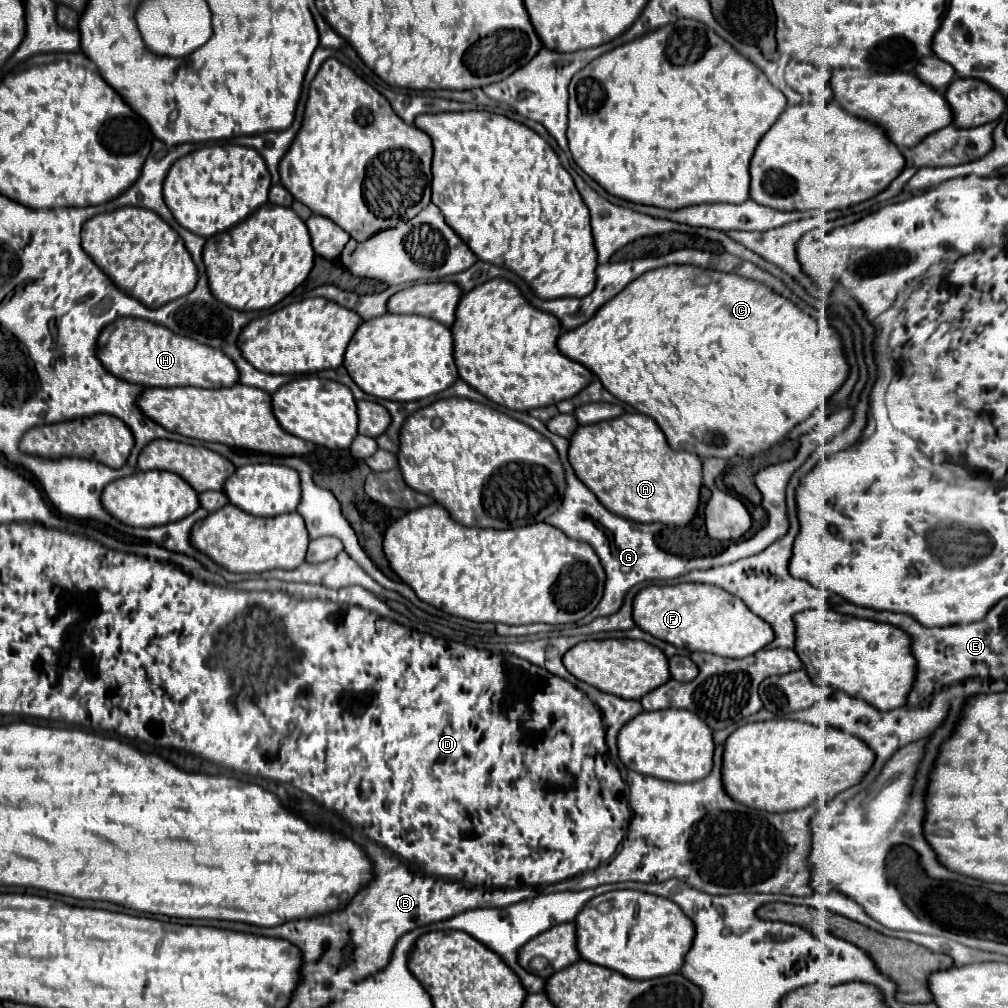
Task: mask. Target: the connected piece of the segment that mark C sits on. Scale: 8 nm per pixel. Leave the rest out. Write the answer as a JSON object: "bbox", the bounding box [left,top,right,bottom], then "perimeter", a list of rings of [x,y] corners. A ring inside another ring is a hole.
{"bbox":[556,264,848,460],"perimeter":[[[690,264],[664,266],[664,268],[656,268],[656,270],[642,274],[640,278],[630,282],[626,286],[626,290],[616,294],[614,300],[604,304],[584,326],[578,326],[576,330],[570,330],[570,332],[562,332],[558,336],[556,346],[564,356],[568,356],[574,362],[580,362],[590,372],[594,372],[600,378],[602,386],[612,396],[630,404],[636,412],[654,418],[656,424],[660,426],[660,430],[664,432],[672,450],[686,450],[700,458],[724,458],[724,460],[734,458],[734,456],[750,458],[758,452],[772,448],[774,444],[782,442],[796,424],[800,424],[814,410],[818,410],[822,406],[822,402],[826,400],[826,396],[832,396],[844,384],[844,380],[848,376],[848,364],[840,350],[840,338],[830,326],[826,330],[822,330],[822,334],[820,334],[820,328],[812,316],[804,314],[790,300],[778,296],[776,292],[772,292],[770,288],[766,288],[760,282],[754,282],[754,280],[748,280],[748,278],[742,278],[736,274],[724,274],[724,272],[716,272],[716,270],[696,268]]]}

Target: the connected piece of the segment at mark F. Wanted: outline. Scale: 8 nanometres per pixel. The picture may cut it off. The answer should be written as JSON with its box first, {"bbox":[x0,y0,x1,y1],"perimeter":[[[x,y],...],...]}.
{"bbox":[632,584,774,658],"perimeter":[[[652,584],[636,594],[632,606],[632,618],[640,630],[688,652],[700,650],[724,658],[744,658],[762,650],[774,638],[768,622],[746,610],[740,598],[712,584]]]}

